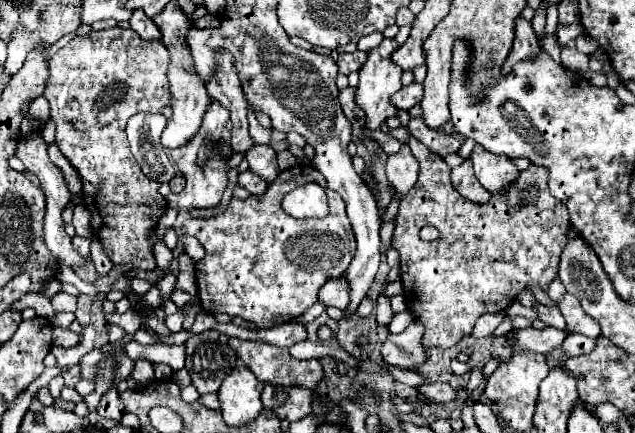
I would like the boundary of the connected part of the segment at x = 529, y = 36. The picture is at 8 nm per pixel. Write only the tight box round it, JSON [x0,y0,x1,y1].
[503,17,539,73]

